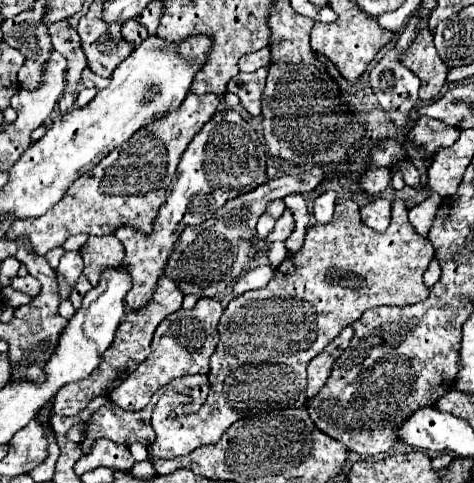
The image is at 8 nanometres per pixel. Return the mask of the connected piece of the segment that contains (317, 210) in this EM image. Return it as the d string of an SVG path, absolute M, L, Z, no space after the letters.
M322 192L320 196L316 196L316 200L314 200L314 218L318 222L324 222L324 224L328 220L332 220L334 204L336 204L336 192Z

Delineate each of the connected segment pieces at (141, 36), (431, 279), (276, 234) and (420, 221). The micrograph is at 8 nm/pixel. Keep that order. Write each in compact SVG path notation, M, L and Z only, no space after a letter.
M132 20L132 22L128 22L128 24L122 26L122 38L126 42L130 40L134 46L138 46L142 40L146 40L146 36L148 36L148 32L136 20Z
M432 260L430 266L428 266L428 270L424 272L424 284L428 288L432 288L438 278L440 278L440 264L438 264L438 260Z
M284 210L284 214L276 220L274 230L272 230L264 240L266 240L266 242L276 242L276 240L284 242L284 240L292 234L292 230L294 230L294 218L292 218L292 212L290 212L290 210Z
M432 194L428 200L424 200L422 204L414 206L410 210L410 224L414 226L416 234L420 234L420 236L426 236L428 234L428 228L430 228L434 216L436 216L438 206L440 206L440 200L442 200L440 196Z

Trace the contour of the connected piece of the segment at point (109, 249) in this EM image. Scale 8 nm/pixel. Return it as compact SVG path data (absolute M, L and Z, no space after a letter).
M108 234L102 238L88 238L80 248L80 254L84 258L84 276L96 286L106 268L118 268L122 264L124 246L114 234Z

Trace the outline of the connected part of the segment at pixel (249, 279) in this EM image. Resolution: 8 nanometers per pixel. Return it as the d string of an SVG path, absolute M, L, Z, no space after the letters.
M260 264L252 270L248 270L236 284L234 284L234 296L240 296L248 290L256 290L256 288L264 288L264 284L268 284L268 280L272 278L274 268L270 264Z

